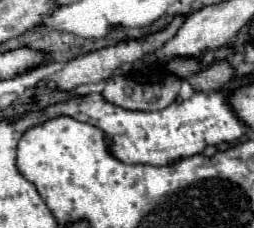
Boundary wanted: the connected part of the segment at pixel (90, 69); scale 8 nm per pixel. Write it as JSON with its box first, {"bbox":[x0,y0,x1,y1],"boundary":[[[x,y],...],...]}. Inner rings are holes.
{"bbox":[43,17,185,91],"boundary":[[[175,17],[173,23],[171,23],[167,29],[159,31],[159,33],[153,33],[153,35],[147,35],[147,37],[141,37],[141,39],[129,39],[129,41],[123,41],[123,43],[113,45],[113,47],[105,47],[105,49],[99,49],[99,51],[91,51],[91,53],[79,55],[79,57],[71,59],[61,71],[53,73],[51,77],[45,77],[43,83],[55,81],[55,85],[57,85],[59,91],[75,91],[79,85],[101,83],[101,81],[113,77],[115,73],[129,69],[131,65],[135,65],[137,61],[141,61],[145,55],[149,55],[151,51],[155,51],[155,49],[159,49],[163,43],[167,43],[167,41],[177,33],[177,29],[181,27],[183,21],[185,21],[185,17]]]}

